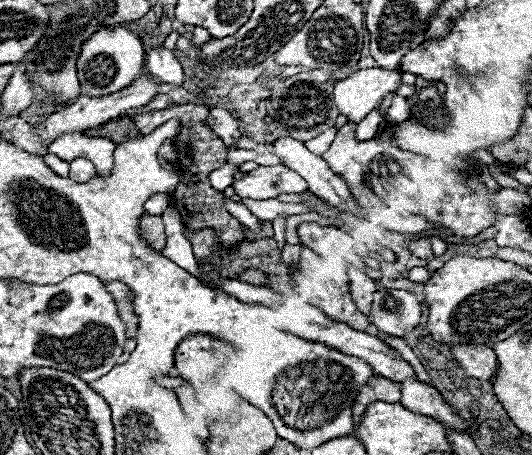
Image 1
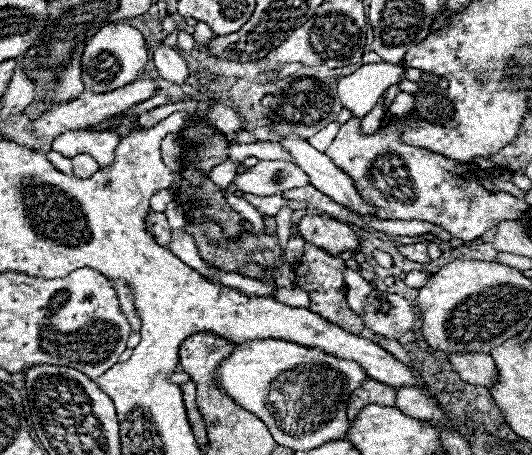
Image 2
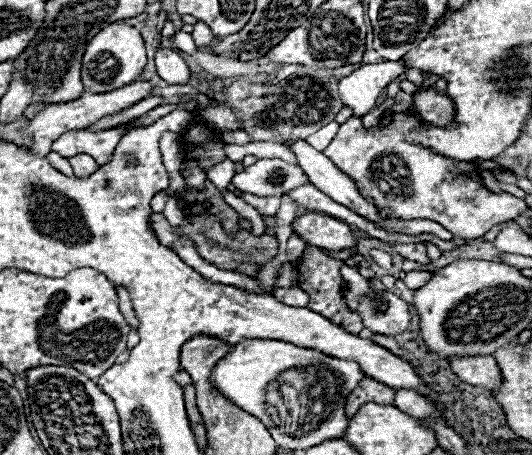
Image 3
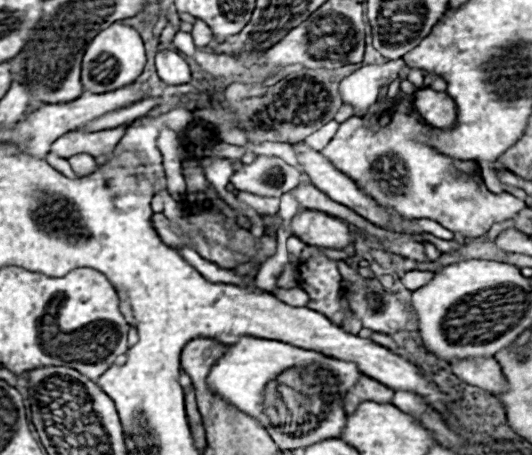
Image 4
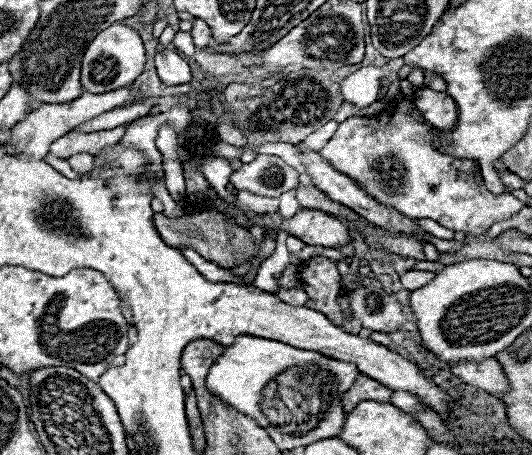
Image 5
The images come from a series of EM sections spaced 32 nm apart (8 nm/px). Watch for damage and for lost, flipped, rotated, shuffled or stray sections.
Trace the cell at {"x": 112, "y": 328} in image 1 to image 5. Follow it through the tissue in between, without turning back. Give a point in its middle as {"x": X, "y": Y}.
{"x": 24, "y": 311}

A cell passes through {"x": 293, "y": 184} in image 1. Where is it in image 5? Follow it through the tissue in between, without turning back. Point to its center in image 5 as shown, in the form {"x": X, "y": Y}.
{"x": 268, "y": 175}

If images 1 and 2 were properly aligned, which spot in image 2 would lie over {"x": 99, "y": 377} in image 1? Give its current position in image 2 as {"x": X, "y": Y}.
{"x": 103, "y": 373}

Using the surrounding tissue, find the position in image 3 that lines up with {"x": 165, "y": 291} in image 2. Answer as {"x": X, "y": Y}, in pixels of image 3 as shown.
{"x": 165, "y": 291}

